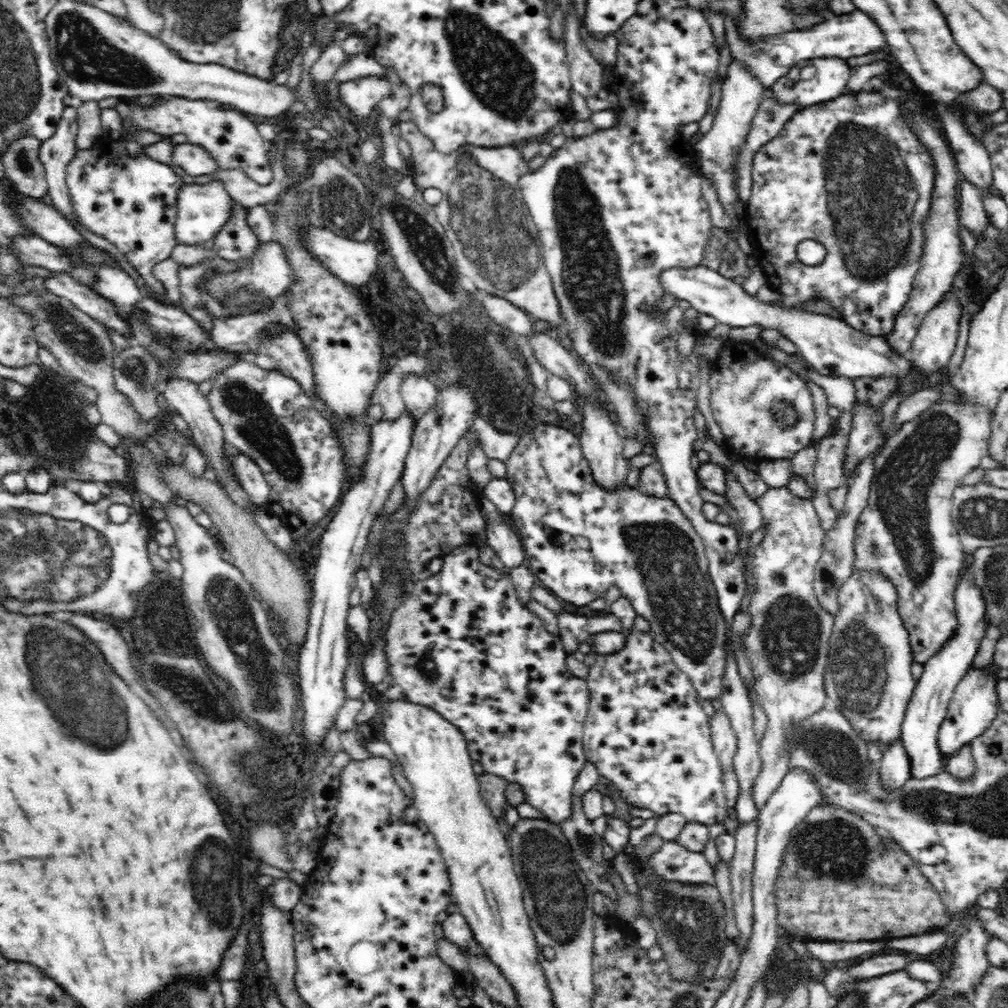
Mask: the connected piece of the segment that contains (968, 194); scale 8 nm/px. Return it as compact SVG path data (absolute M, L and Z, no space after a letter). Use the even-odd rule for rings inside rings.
M961 181L958 190L959 223L974 237L981 237L981 232L990 225L984 212L984 201L976 185Z

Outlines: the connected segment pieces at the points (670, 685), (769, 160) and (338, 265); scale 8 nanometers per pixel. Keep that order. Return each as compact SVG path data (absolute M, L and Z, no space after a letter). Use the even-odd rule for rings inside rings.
M634 629L631 633L626 632L626 635L627 641L624 642L623 649L616 650L612 654L597 653L594 665L589 666L586 678L587 687L589 688L589 709L588 716L584 720L584 754L587 761L590 761L596 767L596 771L600 773L600 776L614 784L620 799L629 806L631 805L637 809L648 809L656 813L656 817L667 813L682 814L687 823L698 823L706 827L723 822L727 817L728 806L728 799L725 798L723 770L720 770L720 760L716 757L711 741L709 719L700 705L701 699L697 695L697 690L688 675L676 668L670 653L655 641L652 632L642 633Z
M846 91L843 95L830 99L829 102L816 103L806 110L796 111L777 136L764 143L752 159L753 183L751 195L745 205L744 222L750 240L751 256L764 269L768 280L767 286L772 288L777 298L785 302L782 306L805 311L804 303L807 301L828 301L830 306L824 309L825 315L840 319L855 330L864 331L865 334L874 338L886 340L896 330L896 316L902 312L902 308L910 299L913 282L920 266L925 242L925 223L931 210L935 178L931 154L928 153L923 142L916 137L910 122L907 122L906 114L900 114L900 102L894 98L886 98L882 92L848 93ZM806 239L814 240L826 249L825 259L818 266L808 266L796 258L796 246Z
M310 226L308 234L304 238L309 252L313 254L330 272L342 279L345 284L358 290L368 288L368 284L375 279L374 274L378 270L378 250L368 241L354 241L352 238L340 238L326 228Z

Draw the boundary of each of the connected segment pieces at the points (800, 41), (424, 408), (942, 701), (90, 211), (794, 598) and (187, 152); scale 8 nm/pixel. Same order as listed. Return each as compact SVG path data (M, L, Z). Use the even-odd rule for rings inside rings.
M858 9L840 16L833 15L828 22L821 22L809 29L790 30L790 32L766 36L760 42L742 38L732 20L726 19L725 39L732 60L736 59L742 65L742 69L746 69L752 77L756 77L765 89L771 88L780 77L787 75L797 62L828 56L847 60L852 56L870 54L878 48L884 49L886 45L880 27Z
M400 373L401 386L400 395L404 399L407 410L420 418L436 404L436 394L439 382L428 380L424 375L418 373Z
M970 556L966 559L966 565L962 566L958 579L954 598L956 619L958 619L955 634L952 634L948 642L923 665L923 673L917 680L901 726L900 741L911 761L911 776L914 779L929 778L944 770L945 757L942 756L937 745L937 734L941 722L946 718L953 690L957 682L960 682L973 668L972 663L980 643L992 624L987 615L985 596L976 583L973 559Z
M103 138L101 142L88 149L78 149L72 162L65 168L72 209L76 213L76 220L82 226L90 230L92 234L108 240L126 257L128 262L133 264L140 276L144 278L147 288L164 295L166 289L162 282L152 275L152 268L166 258L170 258L176 246L174 234L176 202L179 190L184 184L181 176L176 176L170 166L150 160L144 154L142 144L138 144L136 140L130 140L130 142L118 140L114 150L110 148L108 141L110 140Z
M786 485L769 488L766 494L762 494L754 501L762 511L763 538L754 552L753 574L756 579L756 590L747 608L750 627L745 638L745 646L754 675L753 688L769 720L764 738L759 744L762 766L752 792L753 802L760 812L770 796L780 788L782 780L788 773L787 751L794 745L794 742L791 742L792 728L824 708L827 697L824 691L824 672L828 664L833 617L821 607L814 590L815 566L823 554L826 534L810 499L792 494Z
M190 143L174 144L171 161L183 174L195 177L212 175L214 170L218 170L214 159L208 155L206 149Z

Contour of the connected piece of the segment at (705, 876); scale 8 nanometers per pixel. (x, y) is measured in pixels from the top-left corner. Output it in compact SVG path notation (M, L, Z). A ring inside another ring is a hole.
M665 841L664 846L649 859L653 874L684 885L714 885L712 864L703 853L686 850L679 843Z

